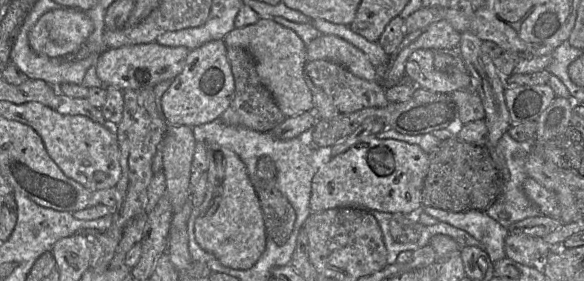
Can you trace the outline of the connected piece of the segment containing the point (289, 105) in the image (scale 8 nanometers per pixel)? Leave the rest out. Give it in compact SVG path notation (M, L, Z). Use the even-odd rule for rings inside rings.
M260 18L254 24L233 29L223 41L226 47L240 47L252 55L261 82L285 117L313 110L312 93L304 77L304 67L307 63L306 46L294 31L271 19Z

